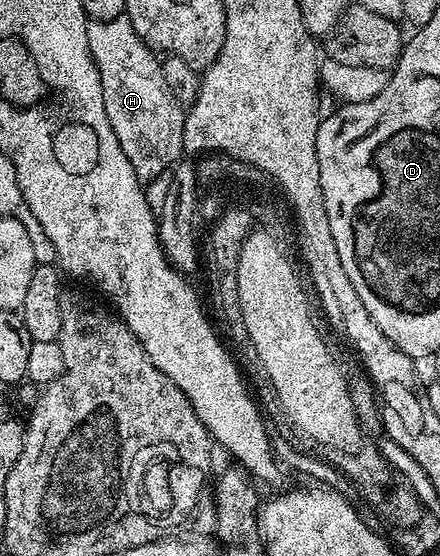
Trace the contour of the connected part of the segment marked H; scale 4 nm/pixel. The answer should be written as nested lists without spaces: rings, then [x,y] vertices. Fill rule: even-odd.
[[[121,16],[107,22],[90,20],[86,23],[86,31],[88,48],[104,88],[108,120],[139,182],[149,184],[156,176],[167,173],[171,169],[169,166],[173,167],[184,153],[184,107],[168,90],[162,63],[155,51],[132,28],[129,18]]]

